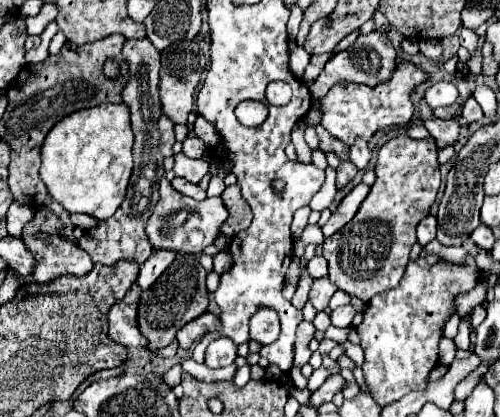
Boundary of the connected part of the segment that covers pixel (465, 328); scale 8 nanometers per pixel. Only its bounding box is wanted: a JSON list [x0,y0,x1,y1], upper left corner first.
[455,318,471,350]

